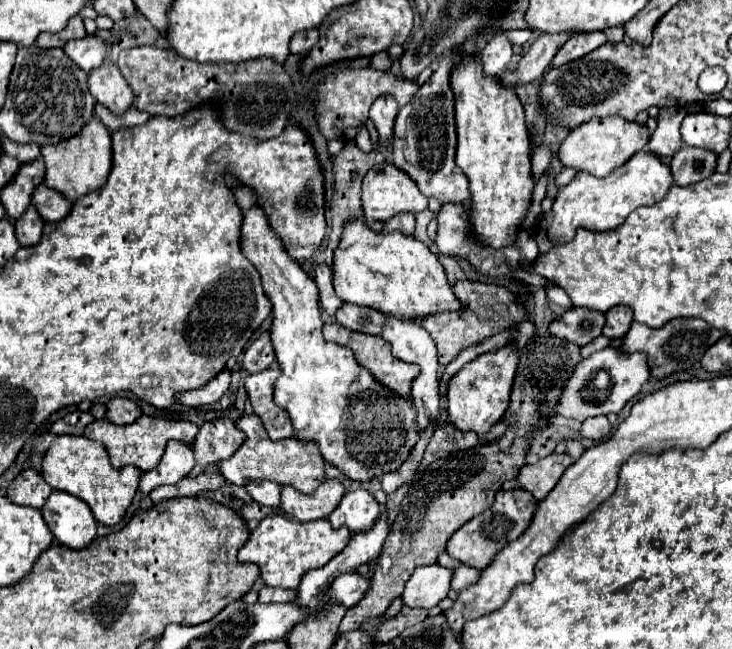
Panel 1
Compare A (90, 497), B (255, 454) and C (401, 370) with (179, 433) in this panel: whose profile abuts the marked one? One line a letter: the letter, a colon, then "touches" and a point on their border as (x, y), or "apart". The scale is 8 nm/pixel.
A: touches (109, 457)
B: apart
C: apart

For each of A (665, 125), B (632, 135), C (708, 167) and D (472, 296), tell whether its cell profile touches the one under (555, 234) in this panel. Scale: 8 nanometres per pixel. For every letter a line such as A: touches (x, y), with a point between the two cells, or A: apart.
A: touches (654, 152)
B: touches (611, 171)
C: touches (672, 174)
D: apart

